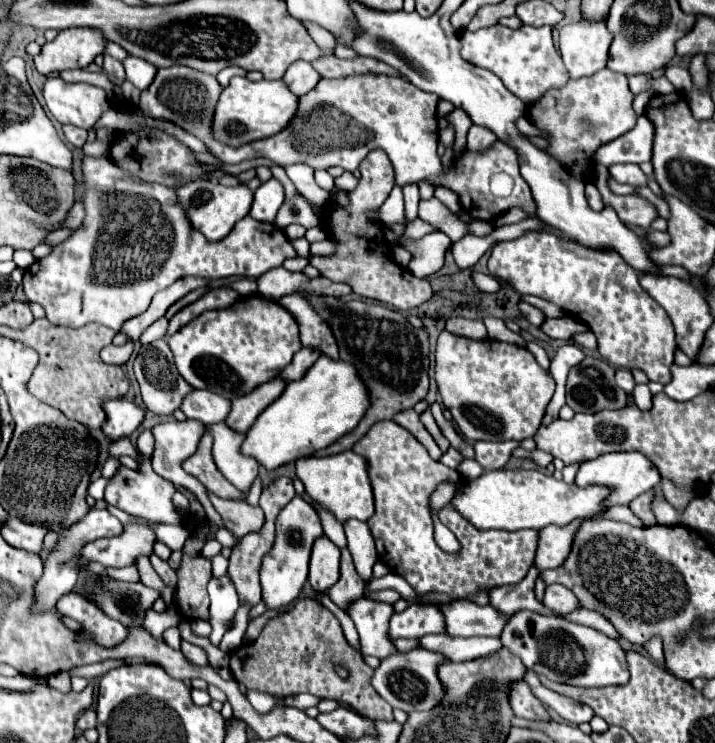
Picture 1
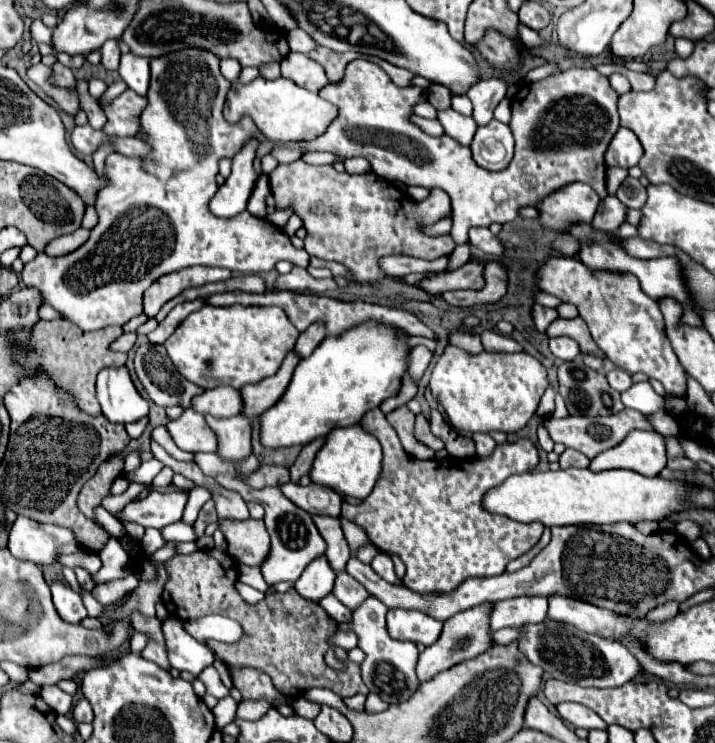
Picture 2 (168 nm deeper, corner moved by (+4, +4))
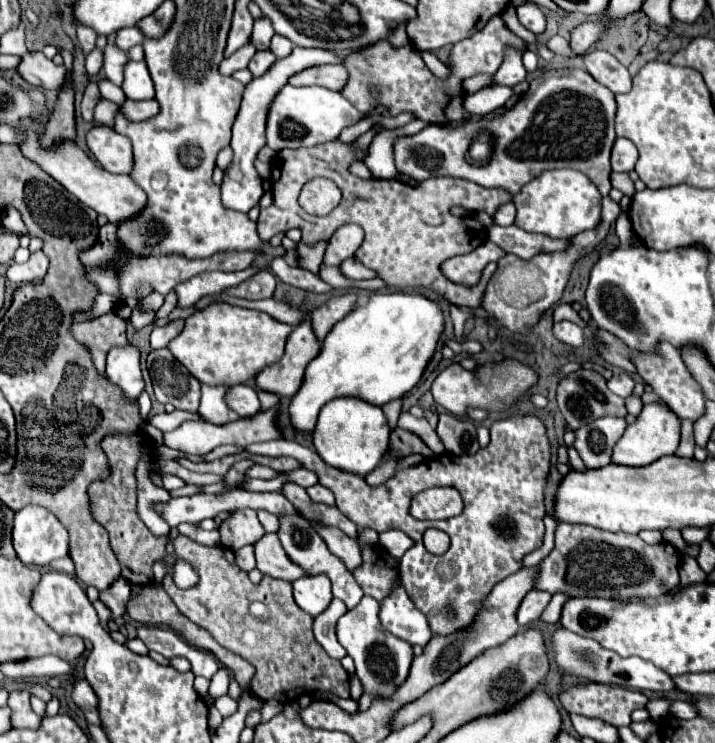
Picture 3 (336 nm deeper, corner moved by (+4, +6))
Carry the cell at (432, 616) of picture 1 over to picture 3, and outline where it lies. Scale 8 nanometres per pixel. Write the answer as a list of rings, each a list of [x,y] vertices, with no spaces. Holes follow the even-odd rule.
[[[399,578],[395,580],[395,590],[391,590],[391,594],[383,598],[383,602],[379,604],[381,604],[379,620],[389,634],[413,646],[415,644],[425,646],[433,638],[431,628],[427,626],[427,618],[417,606],[413,606],[411,598],[407,598],[407,592],[403,590]]]

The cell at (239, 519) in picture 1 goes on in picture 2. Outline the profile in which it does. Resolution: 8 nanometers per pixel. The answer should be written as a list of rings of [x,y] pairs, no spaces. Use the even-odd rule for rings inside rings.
[[[245,520],[245,522],[219,522],[219,528],[229,544],[229,556],[239,564],[259,566],[267,560],[271,540],[263,520]]]

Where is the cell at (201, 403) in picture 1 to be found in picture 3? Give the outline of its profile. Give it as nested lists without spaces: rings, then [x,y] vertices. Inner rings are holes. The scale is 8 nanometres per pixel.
[[[239,384],[239,386],[229,388],[225,402],[227,402],[227,406],[231,406],[231,410],[235,410],[241,418],[259,412],[257,390],[251,388],[251,386],[245,386],[245,384]]]

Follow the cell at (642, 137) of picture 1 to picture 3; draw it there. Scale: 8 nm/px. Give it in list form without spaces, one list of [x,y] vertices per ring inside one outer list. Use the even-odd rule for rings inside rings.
[[[617,138],[611,152],[611,168],[613,172],[631,172],[637,162],[635,144],[627,138]]]

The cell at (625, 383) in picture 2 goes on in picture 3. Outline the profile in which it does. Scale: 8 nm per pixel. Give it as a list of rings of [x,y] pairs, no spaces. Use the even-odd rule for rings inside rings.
[[[613,374],[613,378],[607,382],[607,386],[621,398],[627,398],[633,394],[633,386],[635,386],[635,380],[629,376],[629,374]]]

